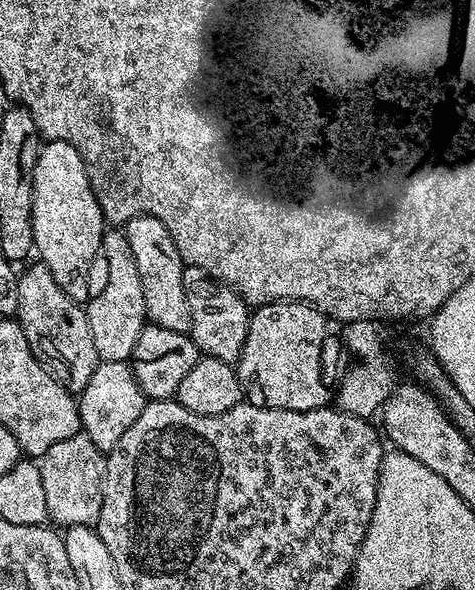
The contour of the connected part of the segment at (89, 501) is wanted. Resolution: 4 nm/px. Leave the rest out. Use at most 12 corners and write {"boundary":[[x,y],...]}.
{"boundary":[[79,433],[41,456],[59,528],[94,527],[106,455]]}

